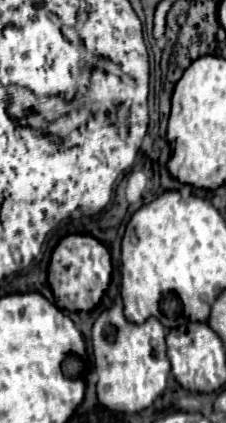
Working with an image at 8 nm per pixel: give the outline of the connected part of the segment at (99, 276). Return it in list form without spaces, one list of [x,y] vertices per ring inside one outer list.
[[[72,234],[62,238],[52,250],[52,258],[48,264],[48,284],[54,292],[54,304],[70,312],[94,308],[108,288],[110,272],[110,252],[100,240],[88,234]]]

